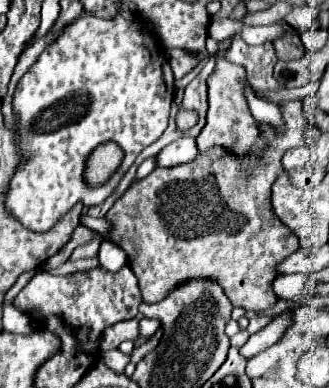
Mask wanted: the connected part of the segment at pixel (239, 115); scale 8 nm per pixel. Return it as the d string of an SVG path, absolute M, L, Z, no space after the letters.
M219 60L215 66L215 72L207 78L207 98L209 98L209 110L207 110L207 124L197 136L197 148L199 152L207 152L211 146L223 146L229 148L233 154L257 154L261 148L265 148L265 140L261 138L257 130L257 122L251 116L245 96L243 96L243 82L245 82L245 68L231 64L227 60Z

